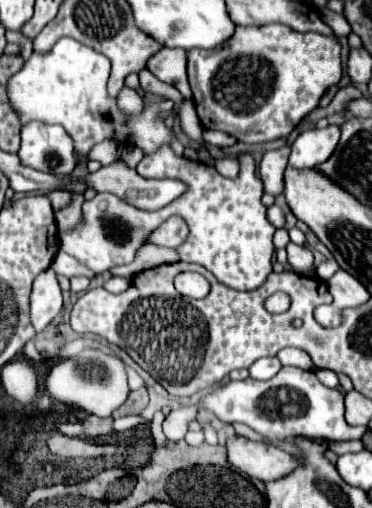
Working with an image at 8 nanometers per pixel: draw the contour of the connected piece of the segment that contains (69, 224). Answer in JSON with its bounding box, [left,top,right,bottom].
[56,196,82,232]

